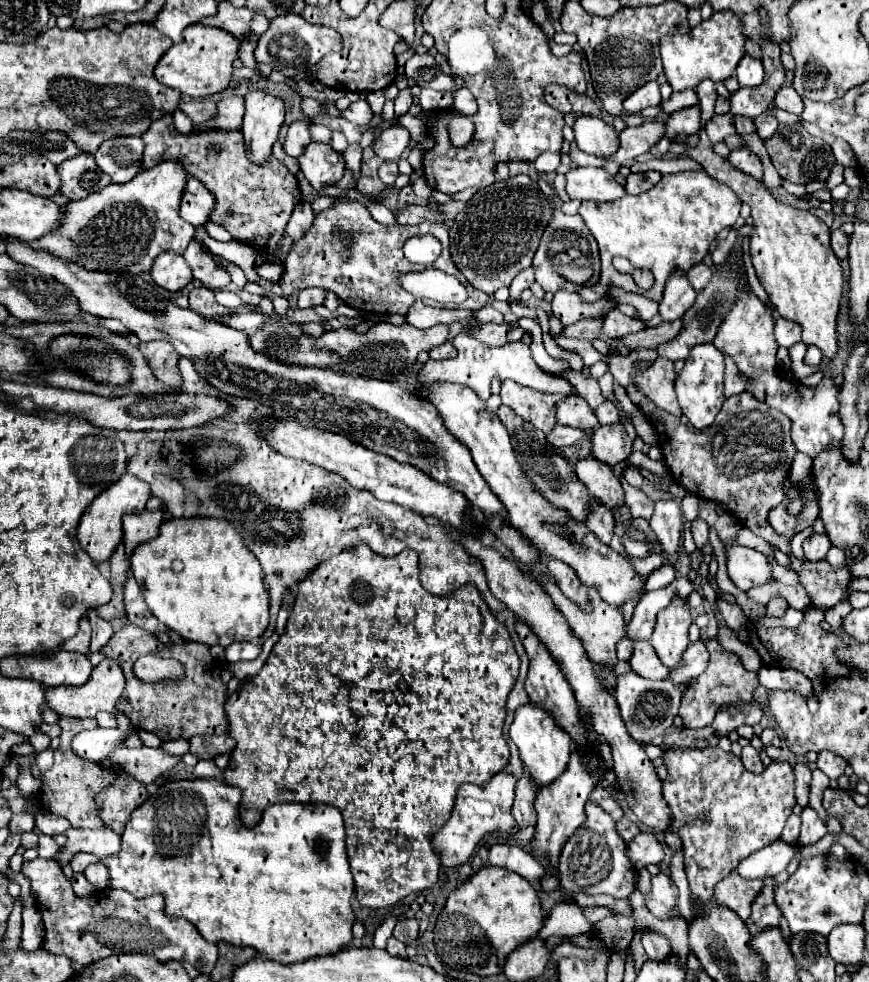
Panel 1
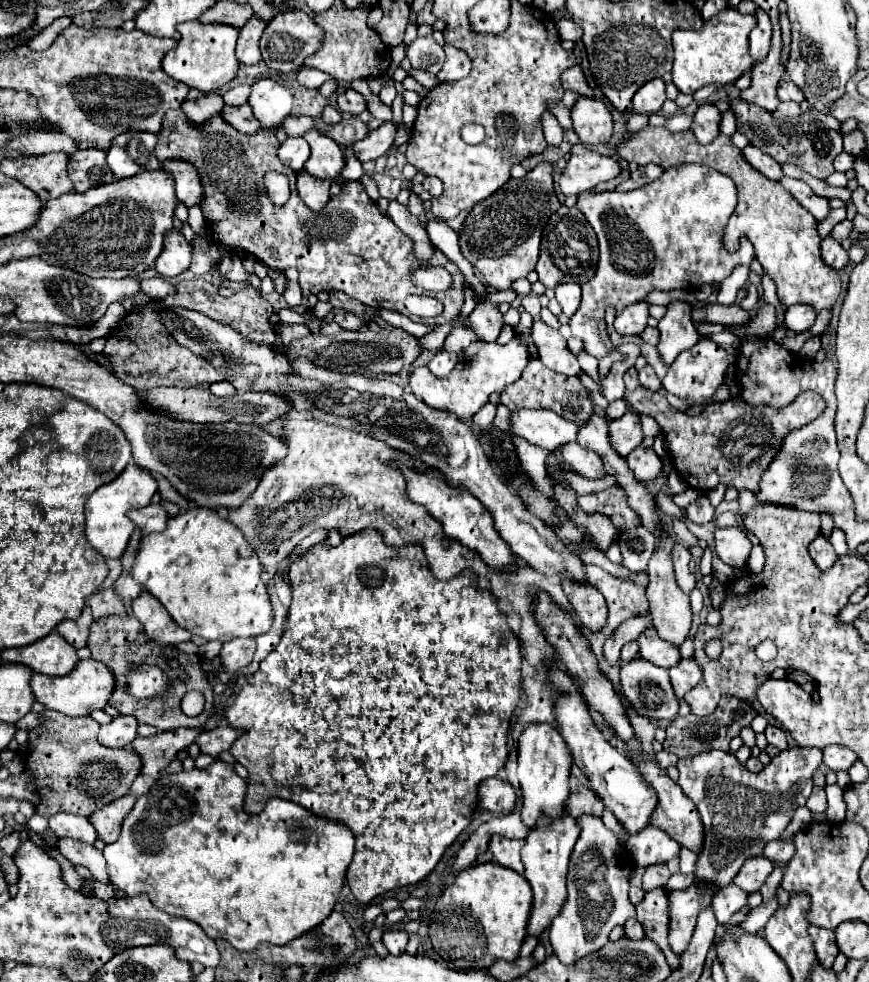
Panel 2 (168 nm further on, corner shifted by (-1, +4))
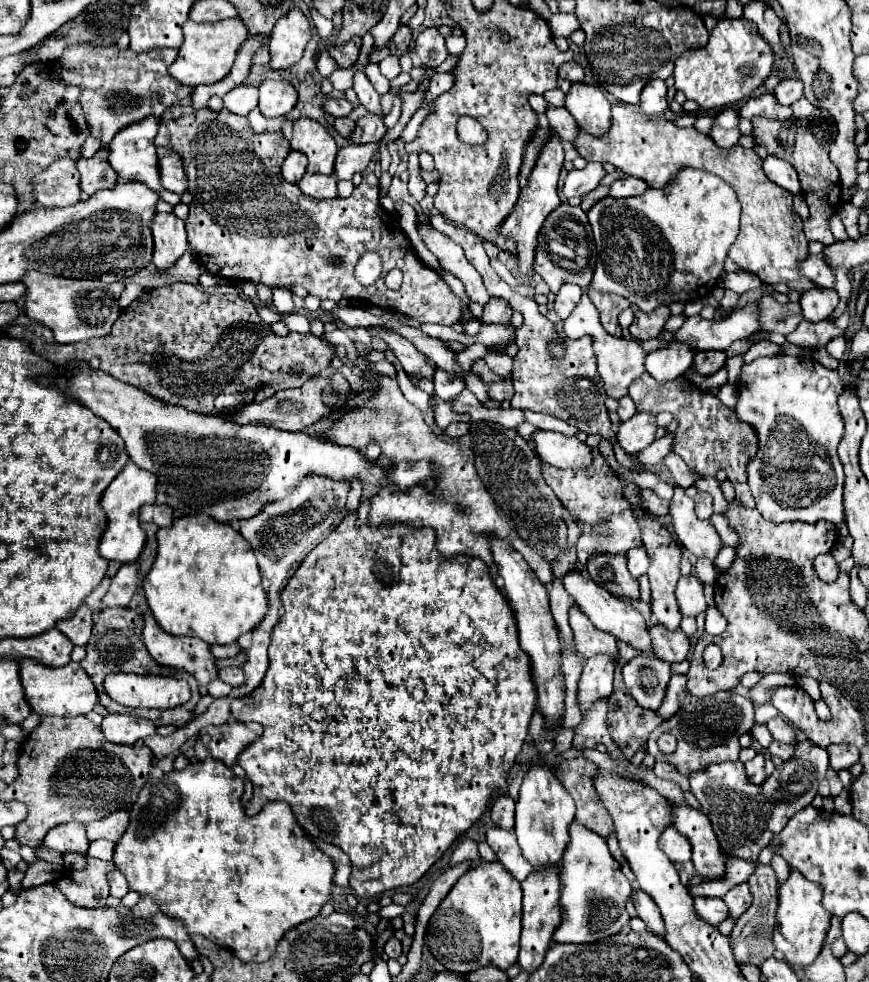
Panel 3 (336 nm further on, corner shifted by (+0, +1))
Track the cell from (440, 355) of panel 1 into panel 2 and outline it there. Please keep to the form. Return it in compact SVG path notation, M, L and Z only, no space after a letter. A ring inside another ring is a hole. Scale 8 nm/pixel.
M438 350L438 352L434 354L434 358L430 360L428 368L430 368L430 372L434 372L436 376L448 376L456 362L458 362L458 354L448 352L448 350Z

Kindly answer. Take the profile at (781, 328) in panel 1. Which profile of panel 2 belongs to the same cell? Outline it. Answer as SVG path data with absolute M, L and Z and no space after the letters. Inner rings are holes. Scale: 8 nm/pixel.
M798 304L786 310L786 328L796 334L808 330L814 324L814 320L816 320L814 308L806 308L804 304Z

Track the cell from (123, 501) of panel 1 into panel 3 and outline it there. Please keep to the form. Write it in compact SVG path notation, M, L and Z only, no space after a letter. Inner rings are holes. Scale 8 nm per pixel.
M129 461L123 471L111 481L111 485L105 489L101 505L107 513L107 529L101 537L99 543L99 553L109 559L109 561L119 561L119 563L131 563L135 561L143 547L145 547L145 531L141 529L139 523L139 509L145 503L153 503L157 493L157 477L141 467L137 467L133 461Z

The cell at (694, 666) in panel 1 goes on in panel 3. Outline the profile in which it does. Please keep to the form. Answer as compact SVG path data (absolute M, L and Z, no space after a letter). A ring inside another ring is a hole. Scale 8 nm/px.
M673 675L673 679L669 681L669 687L667 687L667 695L665 695L661 707L657 709L657 715L661 719L673 717L679 711L685 697L687 697L687 679L685 679L685 675Z

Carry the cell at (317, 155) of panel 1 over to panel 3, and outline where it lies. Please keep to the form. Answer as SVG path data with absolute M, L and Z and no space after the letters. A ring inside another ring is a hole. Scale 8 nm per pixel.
M299 117L293 125L291 147L307 155L309 159L307 173L321 173L321 175L333 173L337 143L319 121L313 121L309 117Z

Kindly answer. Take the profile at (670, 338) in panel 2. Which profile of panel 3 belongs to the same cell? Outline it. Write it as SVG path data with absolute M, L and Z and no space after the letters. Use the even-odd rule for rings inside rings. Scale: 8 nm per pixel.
M673 339L669 343L669 347L653 351L647 355L645 369L655 381L665 383L665 381L673 381L675 377L683 375L691 367L693 357L695 355L691 353L689 345Z

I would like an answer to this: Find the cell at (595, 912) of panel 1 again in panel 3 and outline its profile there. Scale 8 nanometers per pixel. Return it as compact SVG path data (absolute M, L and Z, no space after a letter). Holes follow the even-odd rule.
M577 821L571 823L569 833L571 841L561 865L561 925L553 933L553 941L591 943L599 939L597 933L613 935L629 923L631 917L625 909L625 901L629 899L631 883L621 873L621 865L611 857L607 841L601 835Z

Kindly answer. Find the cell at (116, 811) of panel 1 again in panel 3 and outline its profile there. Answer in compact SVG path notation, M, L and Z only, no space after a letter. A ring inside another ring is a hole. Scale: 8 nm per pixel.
M125 809L111 813L99 821L93 821L87 825L87 839L109 839L109 841L119 841L121 835L129 827L129 813Z

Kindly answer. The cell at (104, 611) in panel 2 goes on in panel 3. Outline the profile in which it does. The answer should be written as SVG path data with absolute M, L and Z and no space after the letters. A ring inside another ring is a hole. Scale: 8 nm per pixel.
M129 563L129 565L121 565L121 569L117 571L117 575L113 577L113 583L107 591L107 595L103 597L103 605L105 607L127 607L133 593L139 587L139 565L137 563Z

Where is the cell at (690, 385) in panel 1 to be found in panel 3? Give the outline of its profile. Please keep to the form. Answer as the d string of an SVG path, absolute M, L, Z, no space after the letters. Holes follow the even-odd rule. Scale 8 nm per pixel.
M699 351L697 355L695 355L695 361L693 361L693 369L699 373L699 375L711 375L711 373L715 373L717 369L721 369L723 367L723 363L725 363L725 359L727 359L727 355L723 353L723 351L719 351L719 353L711 353L711 351Z

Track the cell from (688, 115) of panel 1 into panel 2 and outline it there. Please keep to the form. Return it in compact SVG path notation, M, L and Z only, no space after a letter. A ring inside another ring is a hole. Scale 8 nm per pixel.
M702 104L694 112L694 122L690 126L690 132L696 136L700 144L710 144L720 132L718 132L718 122L720 122L720 110L712 104Z

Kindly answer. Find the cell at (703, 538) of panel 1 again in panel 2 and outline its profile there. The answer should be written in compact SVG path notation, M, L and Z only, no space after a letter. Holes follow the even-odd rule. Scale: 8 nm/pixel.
M702 494L696 502L692 502L688 508L686 508L686 516L694 522L694 524L708 524L712 520L712 514L714 514L714 506L708 502L706 494Z

